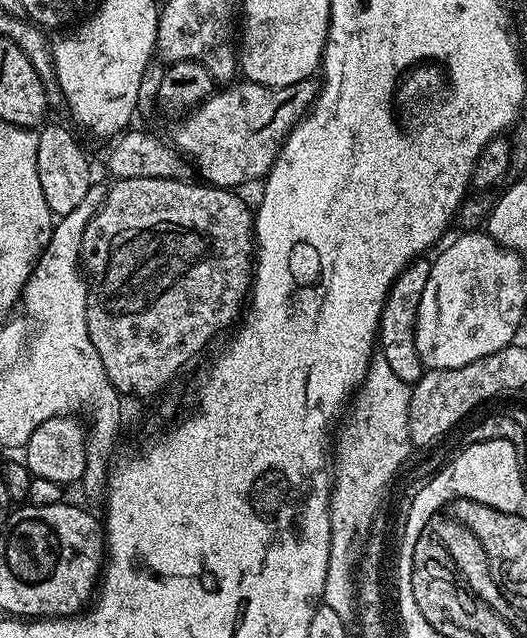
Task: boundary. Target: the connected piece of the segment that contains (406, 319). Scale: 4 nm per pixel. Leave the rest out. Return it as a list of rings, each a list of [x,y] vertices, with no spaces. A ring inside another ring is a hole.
[[[426,260],[411,262],[401,270],[386,293],[376,335],[380,353],[388,360],[389,367],[409,384],[418,382],[424,373],[422,361],[416,352],[416,316],[420,312],[420,296],[424,292],[424,284],[428,284],[429,275],[430,262]]]

